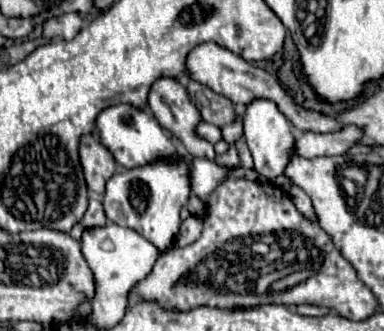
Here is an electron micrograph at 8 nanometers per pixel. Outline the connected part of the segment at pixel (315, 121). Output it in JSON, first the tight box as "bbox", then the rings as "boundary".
{"bbox":[186,42,340,132],"boundary":[[[210,42],[210,44],[200,44],[196,48],[192,48],[186,56],[186,74],[188,78],[212,88],[214,92],[226,96],[228,100],[232,102],[242,102],[242,104],[248,104],[252,102],[254,98],[268,98],[272,102],[276,102],[276,106],[280,108],[280,112],[284,112],[284,116],[288,120],[292,120],[292,124],[304,132],[304,130],[312,130],[312,132],[334,132],[340,128],[340,122],[328,118],[328,116],[322,116],[322,114],[316,114],[316,112],[310,112],[310,110],[304,110],[300,106],[296,106],[292,102],[292,98],[282,90],[282,86],[276,82],[276,78],[272,74],[268,74],[266,70],[246,62],[244,58],[236,56],[234,52],[228,52],[228,48],[220,48],[218,44]]]}

